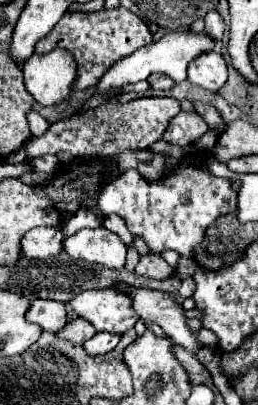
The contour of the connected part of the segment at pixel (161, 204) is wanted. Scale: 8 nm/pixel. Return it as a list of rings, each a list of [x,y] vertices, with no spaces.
[[[197,160],[181,162],[171,176],[157,182],[147,182],[137,170],[127,170],[101,188],[95,208],[103,214],[119,214],[133,236],[145,238],[149,250],[175,250],[183,256],[191,256],[193,248],[203,240],[207,226],[221,214],[237,208],[237,194],[231,192],[229,180],[211,176]]]

